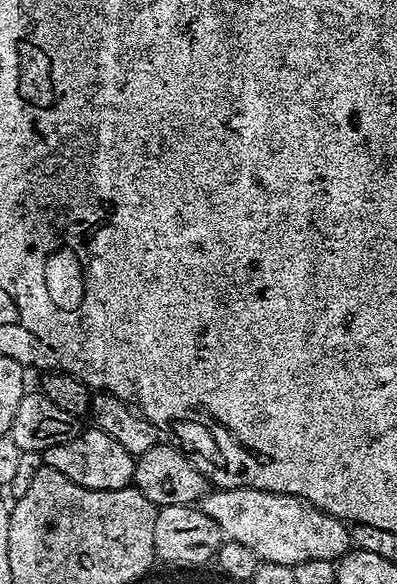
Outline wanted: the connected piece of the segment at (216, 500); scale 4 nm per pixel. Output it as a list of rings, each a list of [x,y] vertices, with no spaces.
[[[239,487],[238,489],[209,490],[198,501],[198,506],[214,525],[218,525],[221,536],[225,540],[233,539],[246,549],[250,549],[261,563],[273,563],[274,565],[286,565],[297,567],[302,561],[339,561],[342,556],[353,550],[352,532],[349,524],[342,519],[336,519],[330,513],[310,505],[299,495],[283,495],[282,493],[270,493],[253,487]]]

